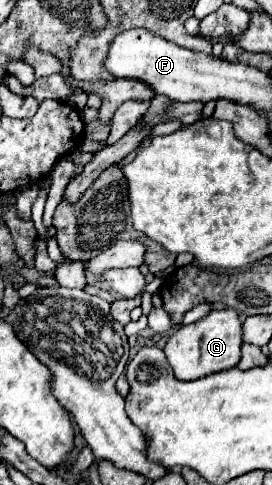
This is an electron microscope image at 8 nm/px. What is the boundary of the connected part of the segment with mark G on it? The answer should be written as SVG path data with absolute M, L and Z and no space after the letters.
M226 308L226 310L212 310L202 320L178 328L168 338L164 352L178 380L198 380L222 370L236 368L240 362L240 348L242 348L242 322L234 310Z

